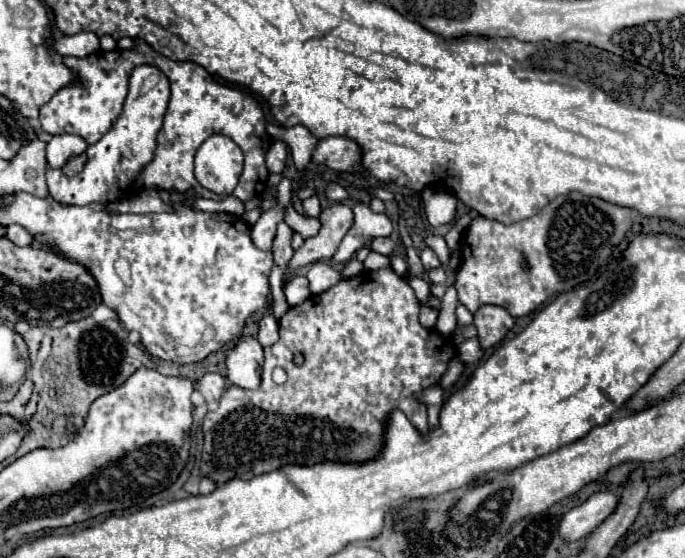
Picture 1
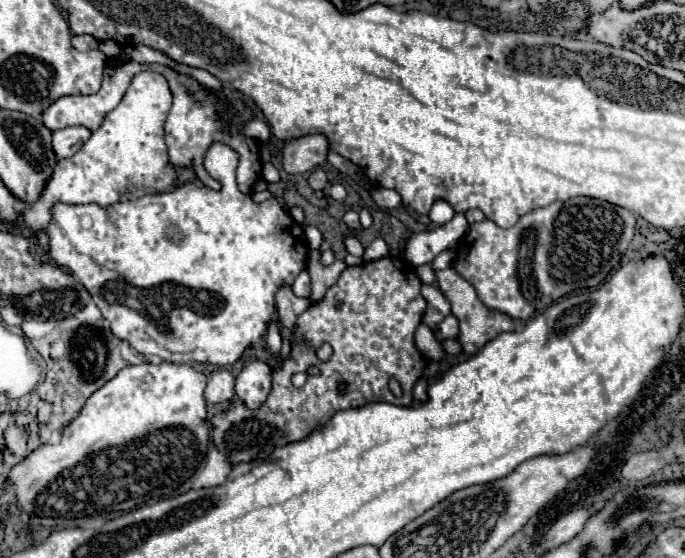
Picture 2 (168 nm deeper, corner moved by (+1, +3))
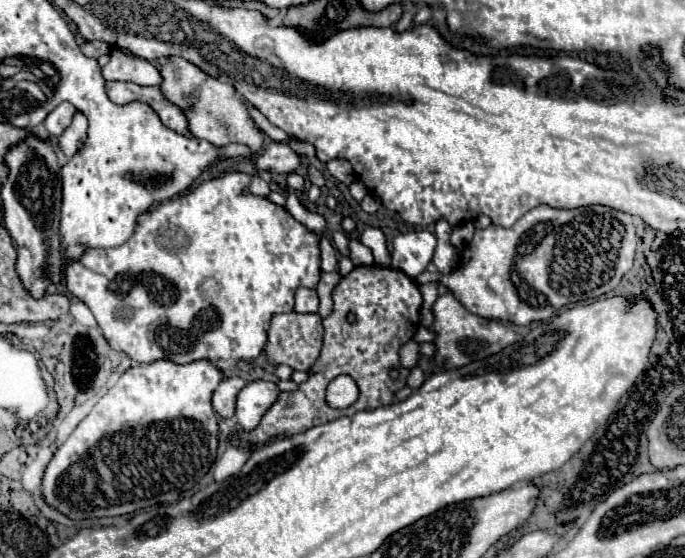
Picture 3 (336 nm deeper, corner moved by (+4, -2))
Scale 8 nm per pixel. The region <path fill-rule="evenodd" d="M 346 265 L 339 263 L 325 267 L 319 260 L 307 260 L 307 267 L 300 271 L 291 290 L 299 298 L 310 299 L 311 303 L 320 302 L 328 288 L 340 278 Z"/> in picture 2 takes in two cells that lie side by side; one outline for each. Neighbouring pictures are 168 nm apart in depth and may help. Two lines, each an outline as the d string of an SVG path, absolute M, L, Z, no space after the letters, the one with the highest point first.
M307 260L307 267L311 279L311 293L309 296L311 303L320 302L328 288L338 281L342 271L347 268L346 265L339 263L325 267L319 260Z
M305 267L300 271L300 274L296 276L294 283L291 284L291 290L295 296L299 298L309 299L311 293L311 279L308 267Z

